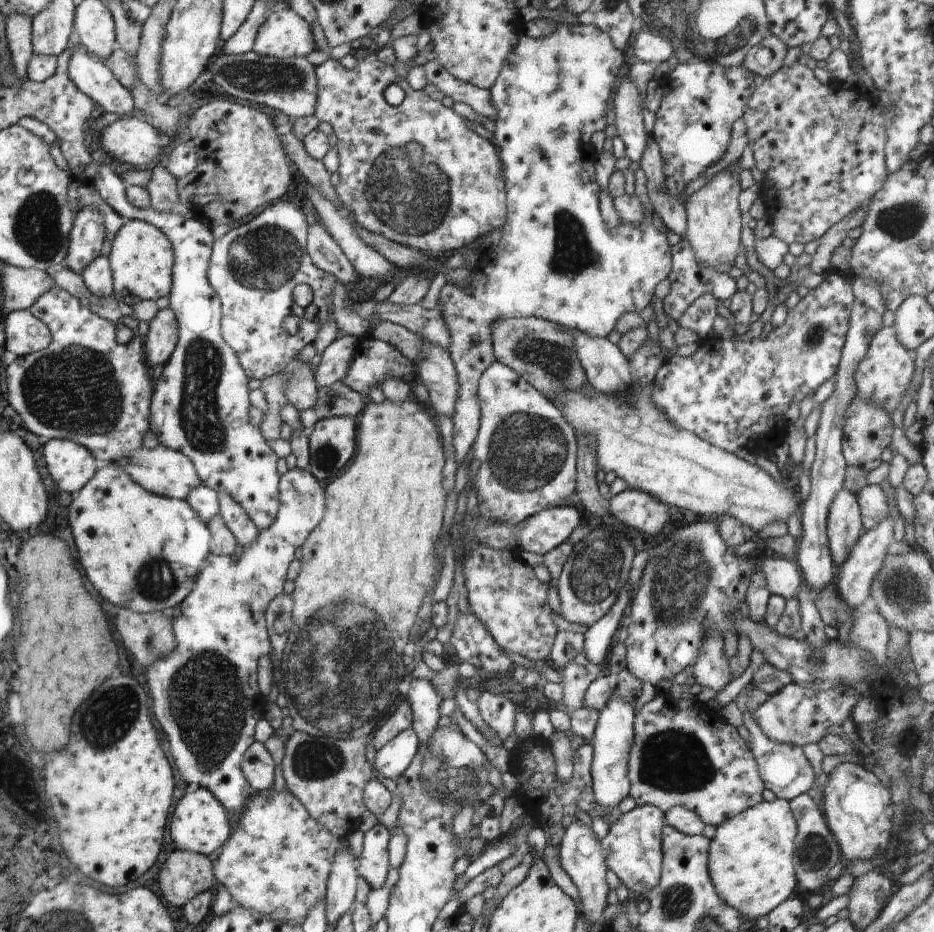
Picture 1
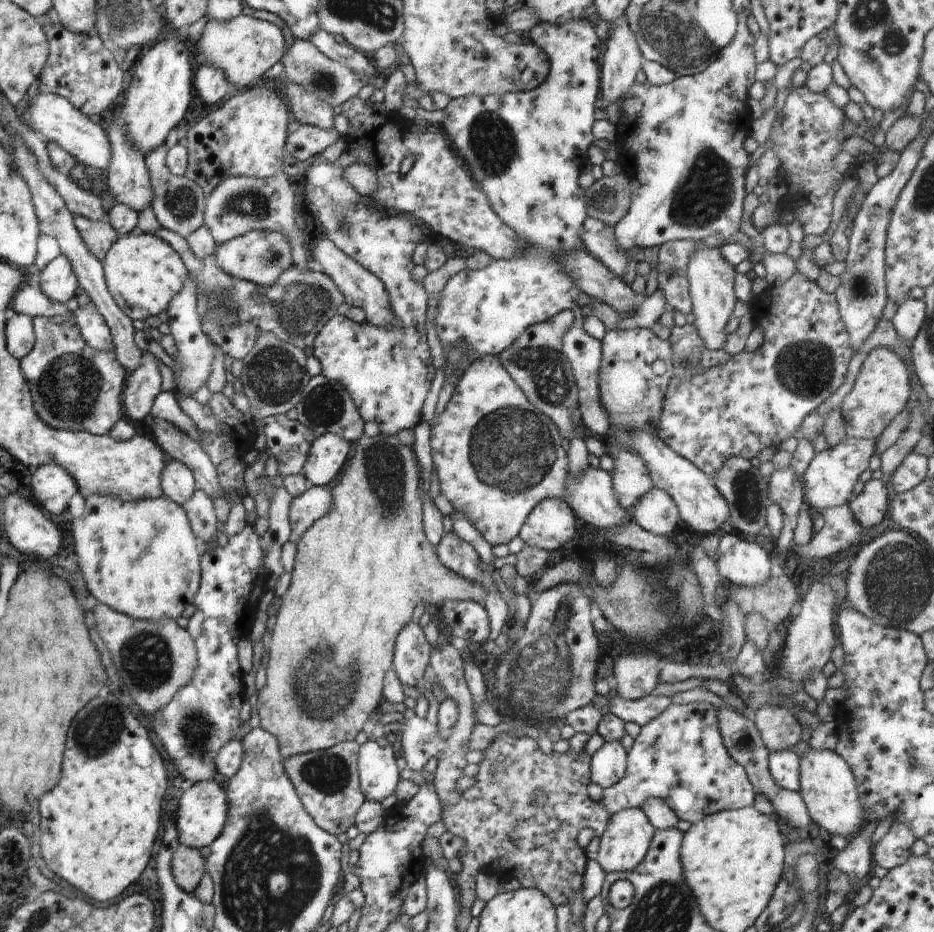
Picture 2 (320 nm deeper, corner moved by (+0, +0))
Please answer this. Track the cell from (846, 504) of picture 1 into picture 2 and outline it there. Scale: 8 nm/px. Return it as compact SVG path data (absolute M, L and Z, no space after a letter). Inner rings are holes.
M846 437L836 446L826 448L823 452L815 454L810 466L802 476L805 501L813 513L820 515L824 508L838 508L847 505L853 498L854 485L865 472L869 471L869 461L875 454L877 439L856 439Z

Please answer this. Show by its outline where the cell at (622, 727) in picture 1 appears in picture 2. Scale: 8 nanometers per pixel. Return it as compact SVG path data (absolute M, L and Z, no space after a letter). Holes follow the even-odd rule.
M621 740L604 742L591 757L591 783L603 790L619 782L627 770L627 750Z

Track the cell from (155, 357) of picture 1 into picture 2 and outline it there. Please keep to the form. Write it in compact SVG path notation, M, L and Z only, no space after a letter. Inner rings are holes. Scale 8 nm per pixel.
M156 347L145 352L140 358L140 366L128 376L124 408L128 419L142 422L151 414L156 396L162 392L162 376L157 364L164 359Z

